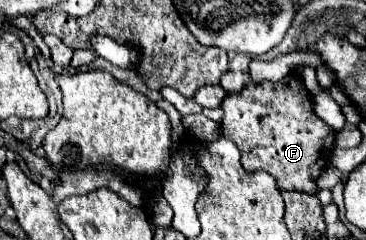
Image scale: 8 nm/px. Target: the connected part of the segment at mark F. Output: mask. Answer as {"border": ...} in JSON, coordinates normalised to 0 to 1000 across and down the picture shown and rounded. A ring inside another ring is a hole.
{"border":[[[790,304],[757,346],[691,346],[680,313],[680,342],[667,358],[653,354],[664,346],[664,317],[642,313],[642,333],[661,321],[661,342],[607,358],[664,371],[653,388],[626,388],[604,438],[615,463],[604,554],[653,613],[664,704],[675,721],[730,713],[757,754],[762,788],[866,804],[866,746],[893,646],[910,629],[915,546],[855,471],[850,388],[839,388],[828,329]]]}

